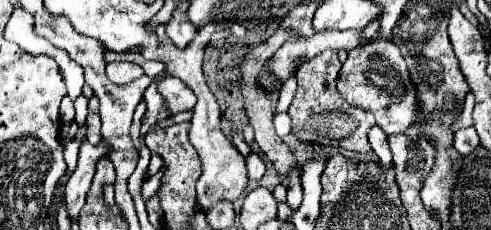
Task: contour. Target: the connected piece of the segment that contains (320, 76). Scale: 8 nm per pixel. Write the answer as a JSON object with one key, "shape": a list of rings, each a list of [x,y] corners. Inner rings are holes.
{"shape":[[[333,50],[321,52],[319,56],[315,56],[311,62],[303,64],[297,70],[299,90],[289,106],[289,116],[293,118],[293,132],[301,142],[333,144],[353,152],[369,152],[371,146],[367,140],[367,130],[375,124],[375,118],[373,114],[355,108],[343,100],[343,96],[335,88],[339,70],[341,70],[341,62],[337,58],[337,52]],[[345,138],[349,138],[349,144],[343,144]]]}

